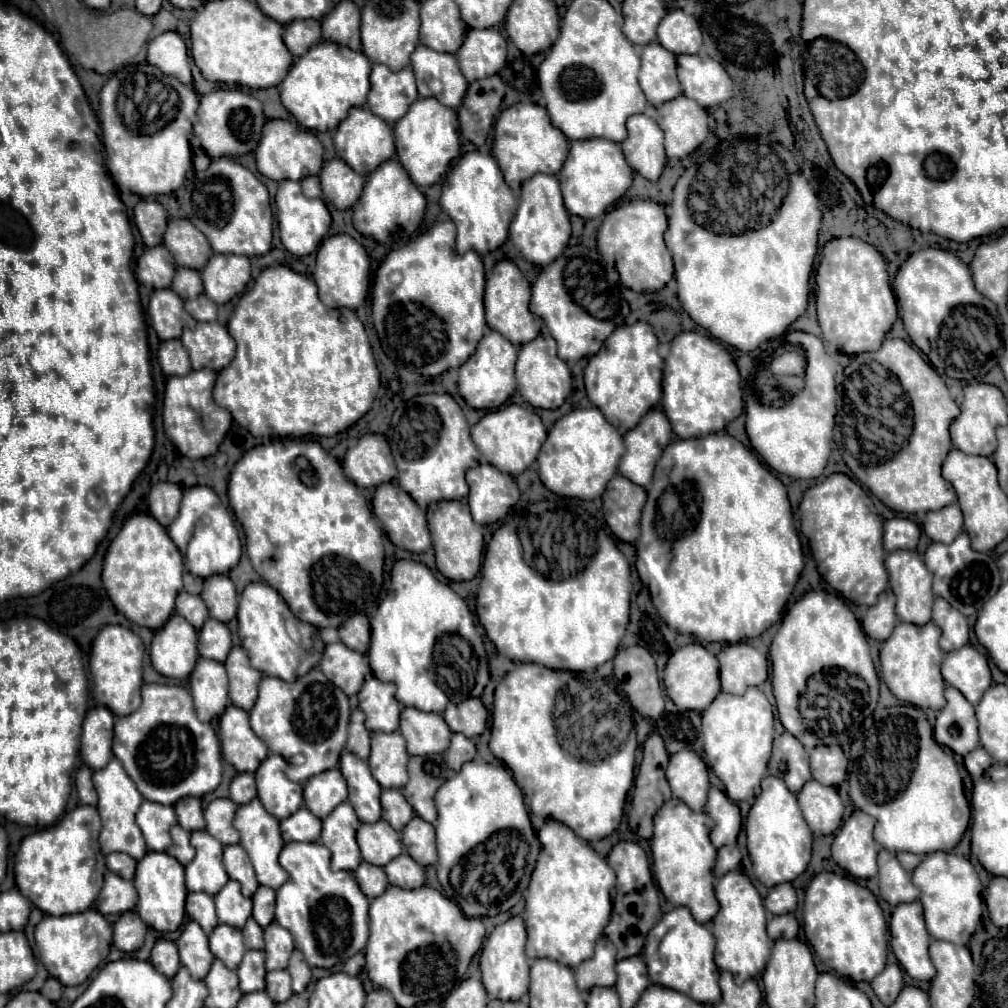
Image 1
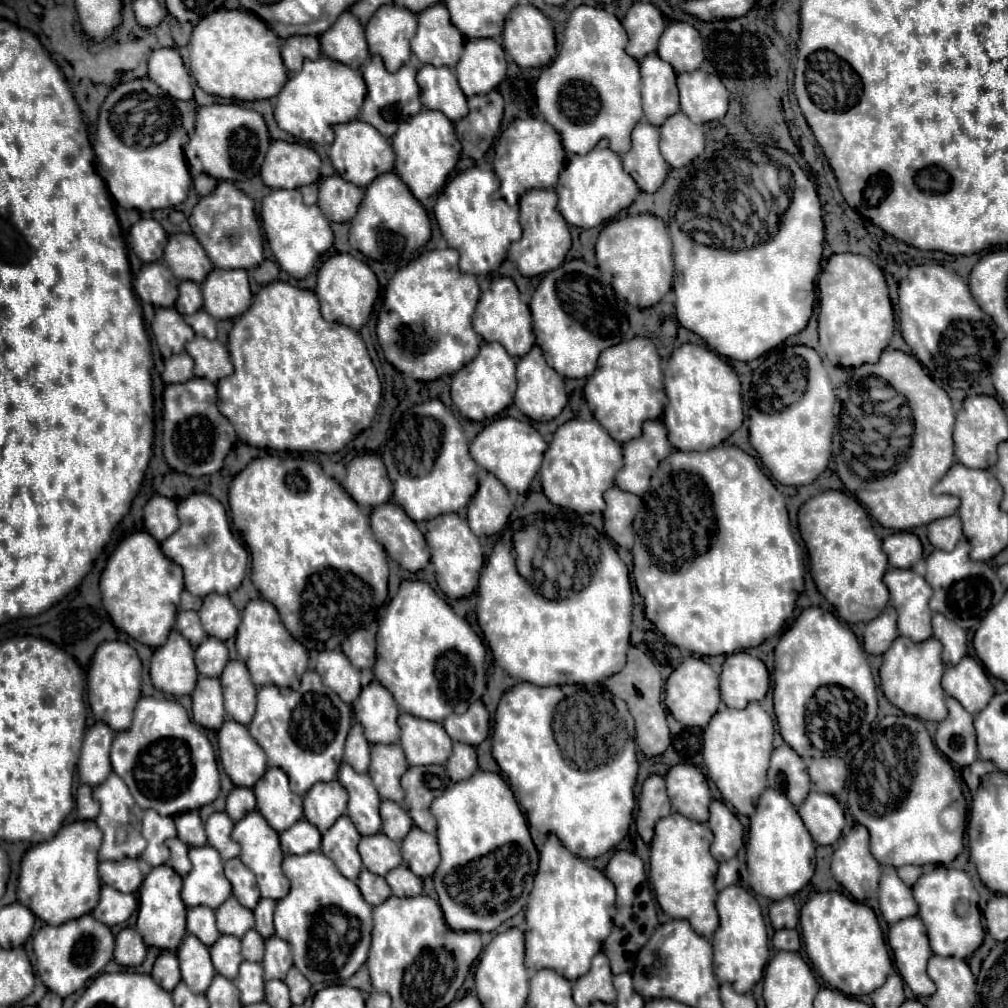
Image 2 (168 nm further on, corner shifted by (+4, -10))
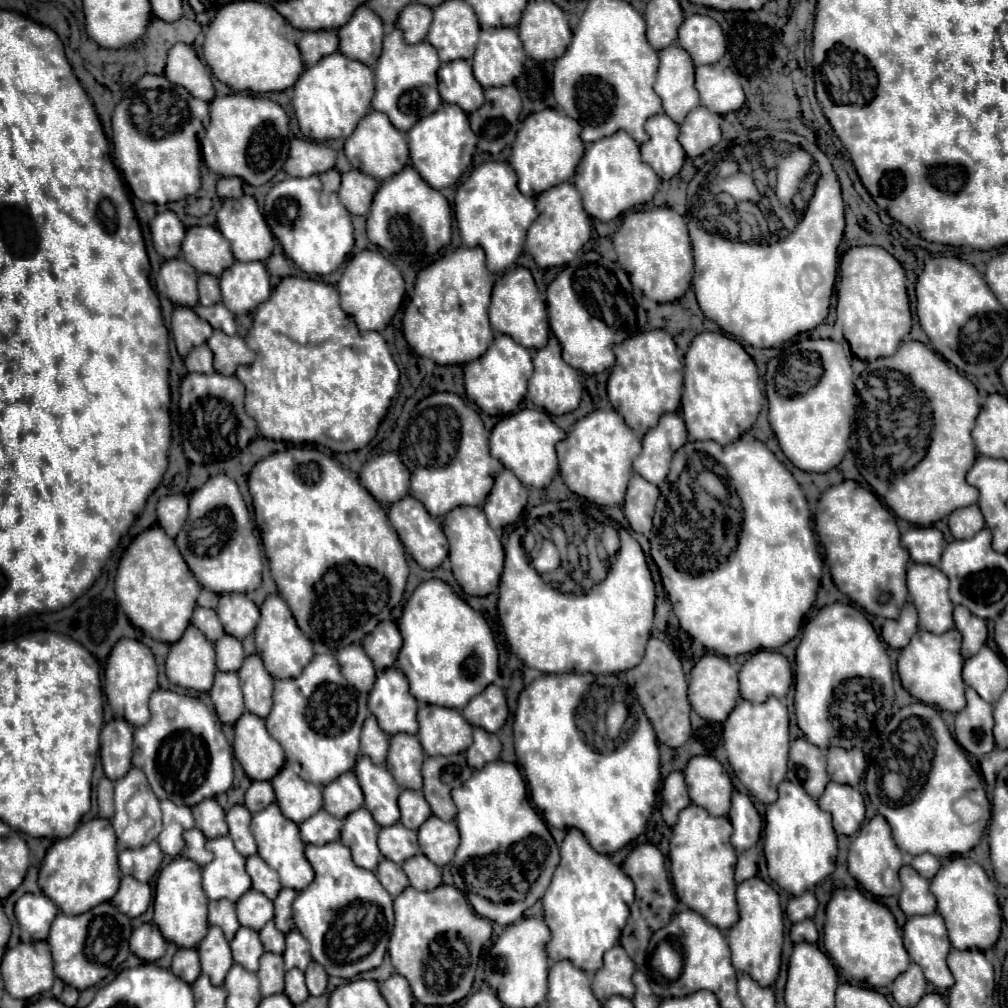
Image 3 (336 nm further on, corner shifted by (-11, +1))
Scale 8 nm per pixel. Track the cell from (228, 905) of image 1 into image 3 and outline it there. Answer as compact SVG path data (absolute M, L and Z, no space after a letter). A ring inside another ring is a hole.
M248 890L238 902L236 902L236 914L242 926L260 930L268 920L274 918L272 902L256 890Z

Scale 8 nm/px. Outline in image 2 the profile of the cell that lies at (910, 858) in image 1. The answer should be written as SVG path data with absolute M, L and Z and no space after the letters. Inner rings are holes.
M905 865L905 867L899 867L897 869L897 873L901 875L901 881L905 883L905 885L913 885L919 877L921 877L921 867L913 867L913 865Z

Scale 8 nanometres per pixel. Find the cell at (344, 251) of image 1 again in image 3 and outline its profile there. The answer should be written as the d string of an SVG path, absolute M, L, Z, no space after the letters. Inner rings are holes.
M362 250L348 260L344 274L336 284L336 290L340 294L342 310L354 318L354 322L358 324L360 330L382 332L386 328L386 324L392 320L394 312L402 304L404 280L402 280L400 270L388 258L384 258L380 252Z

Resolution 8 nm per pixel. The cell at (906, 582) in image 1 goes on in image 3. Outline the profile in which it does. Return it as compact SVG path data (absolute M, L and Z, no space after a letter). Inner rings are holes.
M912 562L906 572L906 584L920 616L920 628L944 634L954 626L954 604L948 598L948 578L942 570L932 568L930 564Z

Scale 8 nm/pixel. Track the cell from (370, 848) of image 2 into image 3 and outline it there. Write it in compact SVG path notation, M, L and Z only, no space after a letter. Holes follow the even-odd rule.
M400 822L388 828L380 828L380 852L384 858L402 864L404 860L418 854L418 838L414 830L404 828Z

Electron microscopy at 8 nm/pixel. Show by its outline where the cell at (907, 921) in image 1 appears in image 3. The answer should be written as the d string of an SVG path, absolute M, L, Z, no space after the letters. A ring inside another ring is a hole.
M940 914L912 916L904 924L904 946L912 962L920 964L926 980L940 990L948 990L954 978L946 966L950 940Z

